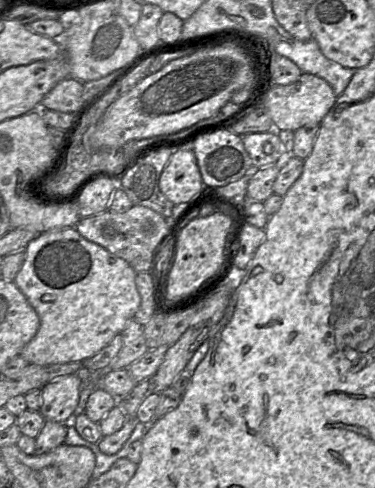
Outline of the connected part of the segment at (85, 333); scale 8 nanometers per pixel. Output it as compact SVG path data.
M75 227L39 234L26 246L25 256L13 282L40 319L36 335L20 353L29 364L49 366L70 362L82 363L107 346L123 331L127 321L134 319L141 304L135 283L136 271L124 259L81 236Z

